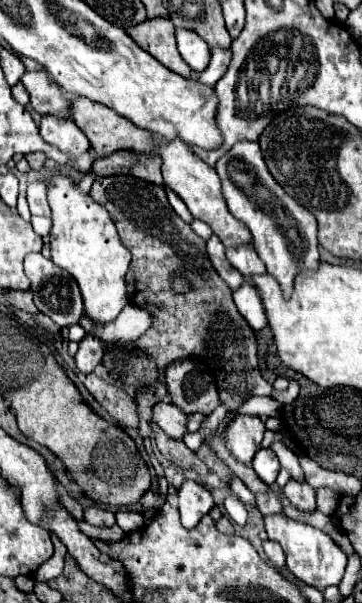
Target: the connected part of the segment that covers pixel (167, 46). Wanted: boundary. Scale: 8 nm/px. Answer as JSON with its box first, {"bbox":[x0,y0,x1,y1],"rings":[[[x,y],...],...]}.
{"bbox":[128,18,192,78],"rings":[[[166,18],[146,20],[146,22],[130,28],[128,34],[142,50],[152,54],[168,70],[174,70],[184,78],[192,76],[190,66],[186,66],[186,62],[178,54],[176,38],[174,38],[174,24],[170,20],[166,20]]]}

